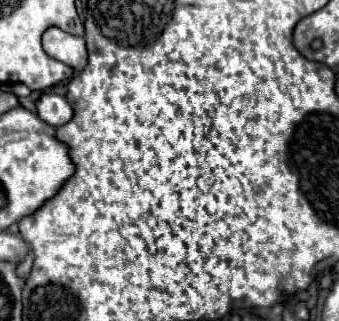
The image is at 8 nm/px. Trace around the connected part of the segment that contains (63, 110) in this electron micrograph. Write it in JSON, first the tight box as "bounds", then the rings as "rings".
{"bounds":[36,93,74,127],"rings":[[[44,93],[36,101],[36,109],[38,109],[38,117],[52,127],[60,127],[60,125],[68,123],[74,113],[70,103],[66,101],[66,97],[56,95],[56,93]]]}

